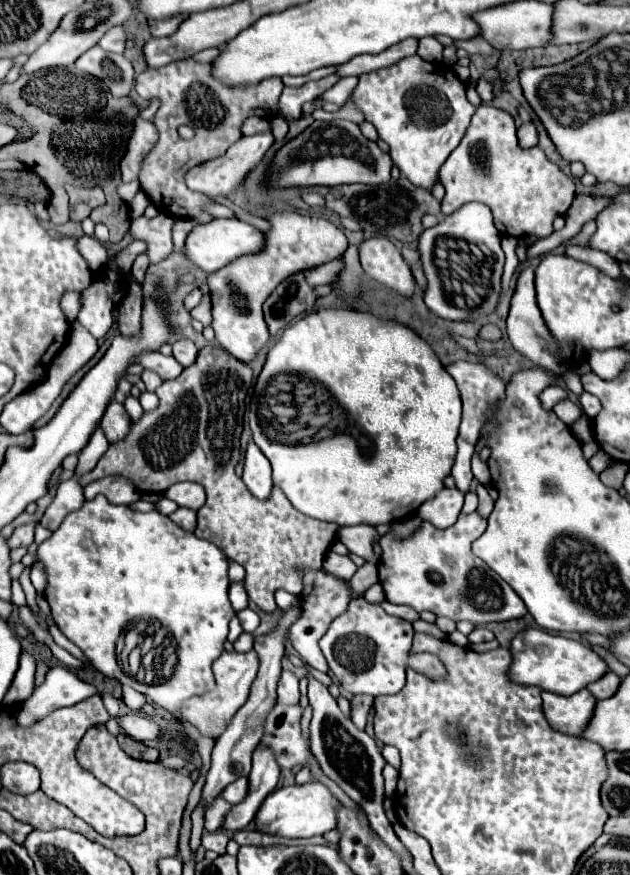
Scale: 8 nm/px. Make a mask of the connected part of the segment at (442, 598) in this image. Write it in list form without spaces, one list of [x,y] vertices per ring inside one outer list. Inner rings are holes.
[[[472,512],[460,514],[458,522],[446,530],[434,528],[430,522],[422,522],[418,532],[408,540],[382,536],[380,548],[384,564],[378,564],[378,570],[386,600],[392,604],[408,604],[418,612],[428,610],[454,622],[468,620],[476,626],[522,618],[528,612],[526,604],[470,550],[472,542],[482,536],[484,530],[486,520]]]

